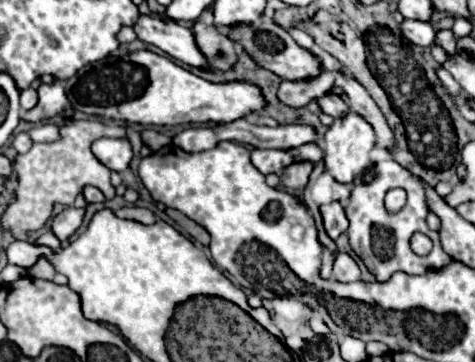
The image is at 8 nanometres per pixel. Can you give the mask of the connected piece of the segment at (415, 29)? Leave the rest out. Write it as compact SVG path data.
M404 20L402 22L402 32L412 44L418 44L418 46L432 46L436 42L436 30L428 22Z

